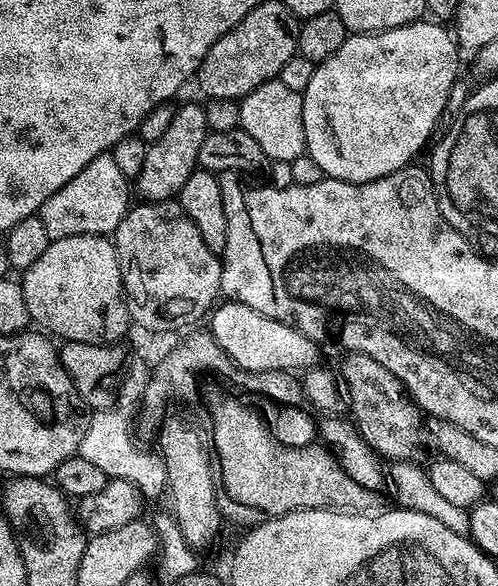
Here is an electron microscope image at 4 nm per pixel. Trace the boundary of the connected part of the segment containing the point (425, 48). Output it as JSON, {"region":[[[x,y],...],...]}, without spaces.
{"region":[[[424,21],[377,30],[374,34],[349,33],[342,48],[317,65],[303,92],[302,124],[306,128],[306,152],[325,176],[343,182],[385,178],[404,169],[424,145],[427,147],[433,141],[440,117],[445,114],[450,88],[454,88],[454,80],[461,73],[461,51],[455,37],[449,31],[447,34],[441,23]]]}

